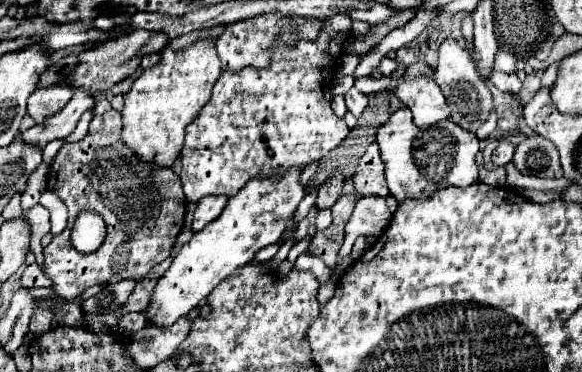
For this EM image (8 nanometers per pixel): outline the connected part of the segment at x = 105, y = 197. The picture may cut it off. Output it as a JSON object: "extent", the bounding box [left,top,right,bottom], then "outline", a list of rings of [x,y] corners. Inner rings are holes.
{"extent":[43,110,187,300],"outline":[[[109,110],[101,116],[95,114],[89,124],[87,136],[75,144],[65,144],[49,166],[47,186],[67,204],[69,224],[67,224],[65,232],[55,236],[51,240],[51,244],[43,250],[43,272],[53,282],[55,292],[65,300],[75,300],[77,296],[81,296],[85,292],[85,288],[95,286],[95,284],[105,286],[105,284],[119,282],[123,278],[133,278],[133,280],[145,278],[145,274],[155,264],[163,262],[169,256],[179,232],[183,230],[187,200],[181,190],[179,176],[171,168],[155,168],[155,164],[147,164],[147,162],[139,160],[131,152],[131,148],[125,148],[125,144],[119,140],[121,126],[123,126],[123,118],[121,118],[121,112],[117,112],[117,110]],[[83,210],[93,210],[93,212],[101,214],[101,218],[107,226],[105,242],[95,252],[89,252],[89,254],[79,252],[71,244],[71,230],[73,230],[75,218]]]}

